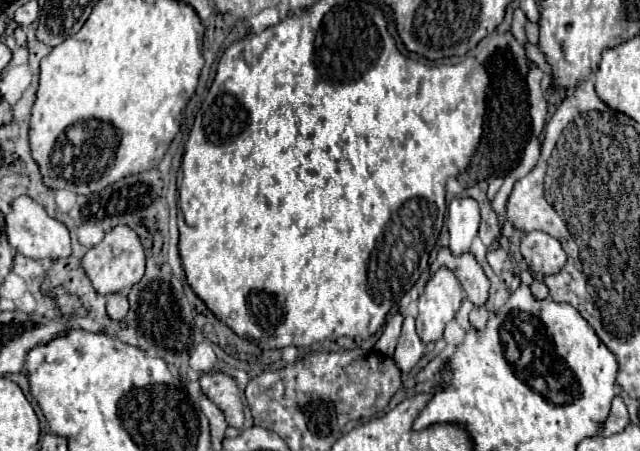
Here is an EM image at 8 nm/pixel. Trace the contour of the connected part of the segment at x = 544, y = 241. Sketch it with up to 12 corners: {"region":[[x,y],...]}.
{"region":[[526,233],[520,251],[538,279],[566,265],[560,241]]}

